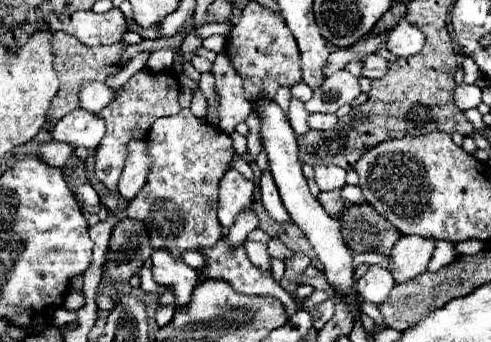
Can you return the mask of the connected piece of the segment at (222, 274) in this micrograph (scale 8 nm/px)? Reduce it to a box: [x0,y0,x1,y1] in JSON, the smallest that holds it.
[199,239,297,317]

